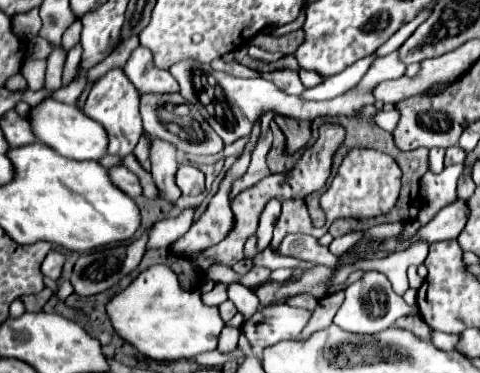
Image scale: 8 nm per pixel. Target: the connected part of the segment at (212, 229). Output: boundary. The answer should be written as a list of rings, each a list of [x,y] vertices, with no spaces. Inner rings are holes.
[[[255,124],[255,130],[253,130],[253,134],[251,134],[251,140],[249,140],[245,152],[243,152],[241,158],[236,160],[233,166],[227,170],[227,174],[225,174],[225,178],[221,180],[219,190],[217,190],[217,194],[211,198],[207,210],[201,214],[201,218],[197,218],[197,220],[191,224],[191,228],[189,228],[181,238],[177,238],[177,240],[169,246],[171,252],[181,254],[181,256],[191,256],[193,252],[203,252],[203,250],[207,250],[209,246],[215,246],[219,240],[223,240],[225,234],[231,230],[231,226],[233,226],[233,212],[231,212],[231,208],[229,208],[229,192],[231,192],[233,182],[235,182],[237,178],[241,178],[241,176],[247,172],[247,166],[249,166],[249,152],[253,150],[253,146],[255,146],[259,134],[261,134],[261,128],[259,128],[259,124]]]

